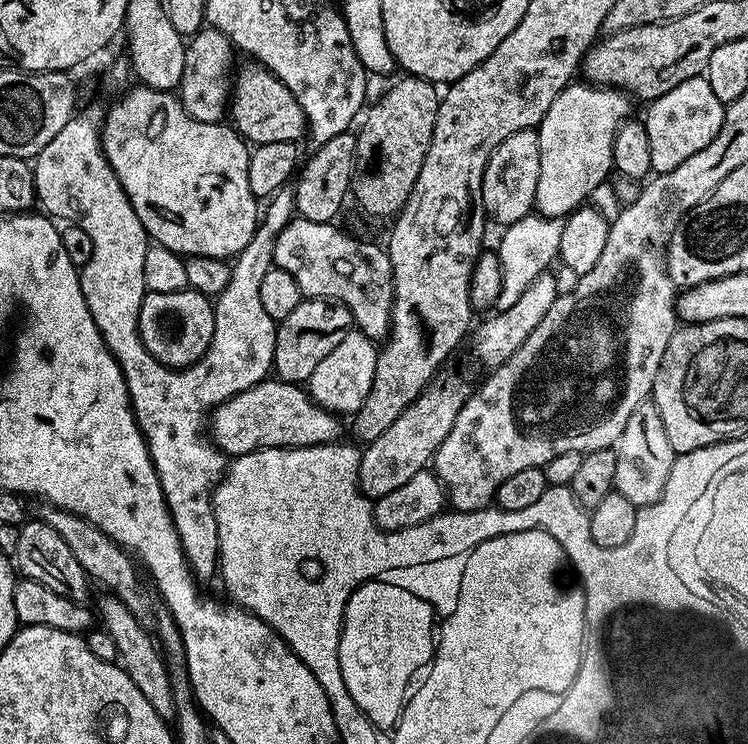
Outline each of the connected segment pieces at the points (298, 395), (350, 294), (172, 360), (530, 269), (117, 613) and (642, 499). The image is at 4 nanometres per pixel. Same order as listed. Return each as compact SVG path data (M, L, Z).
M269 378L260 384L242 390L234 398L222 402L210 413L210 439L225 457L245 456L259 448L312 448L315 444L335 444L341 439L341 417L328 412L312 401L312 397L299 384L289 384L287 380Z
M294 218L284 227L282 234L278 234L272 263L275 267L286 270L286 274L290 274L290 278L298 282L301 297L334 300L337 304L344 304L352 311L355 327L363 335L369 336L373 342L383 341L390 332L394 298L392 267L388 253L381 245L379 248L368 240L359 240L358 237L351 236L350 233L336 227L335 223L323 224Z
M195 290L158 294L145 291L138 318L140 337L150 354L167 368L189 368L206 354L216 329L214 304L207 296Z
M529 214L503 229L504 237L500 240L500 248L498 247L502 266L502 294L498 294L497 309L514 306L514 302L522 298L526 288L553 267L552 259L557 259L564 223L560 218Z
M104 594L100 600L100 612L98 608L98 620L105 632L114 638L114 646L118 646L118 663L120 669L138 686L138 691L146 697L146 702L154 706L154 714L158 714L168 722L176 715L174 710L174 696L172 694L172 679L168 674L168 665L162 655L161 649L157 646L144 628L145 625L117 596Z
M651 399L634 406L634 414L630 414L630 419L626 421L626 427L622 429L614 447L618 458L614 469L614 491L622 494L622 498L627 501L634 502L638 510L659 502L666 486L666 478L670 478L678 454L670 446L670 438L666 438L661 415Z

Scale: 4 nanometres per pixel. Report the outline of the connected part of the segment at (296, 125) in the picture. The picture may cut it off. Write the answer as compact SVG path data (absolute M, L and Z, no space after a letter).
M248 62L248 65L233 79L230 89L231 127L235 128L249 145L266 142L297 143L307 133L305 112L298 105L294 94L290 93L272 72L263 65Z

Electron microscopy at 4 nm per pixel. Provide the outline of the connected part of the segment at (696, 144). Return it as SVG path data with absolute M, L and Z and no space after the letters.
M707 75L686 78L686 82L678 82L674 90L666 90L662 98L651 101L647 105L648 116L643 117L646 134L650 138L650 162L652 172L674 170L674 166L686 162L698 150L710 146L714 142L714 134L722 130L722 118L726 105L715 97Z

